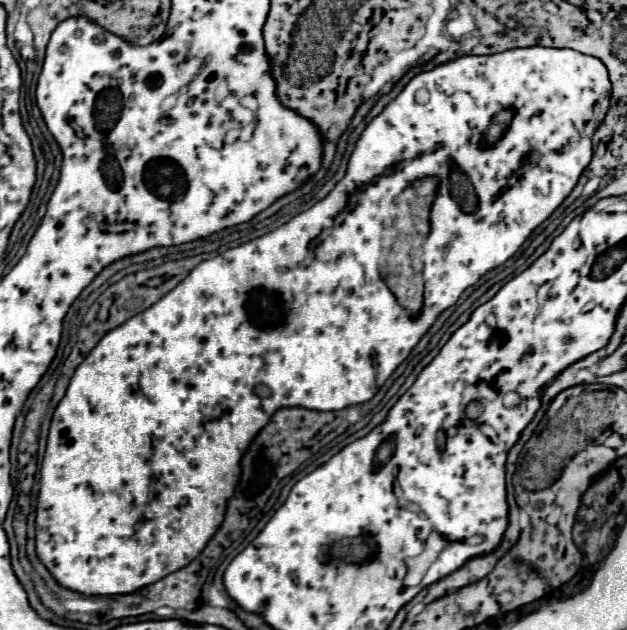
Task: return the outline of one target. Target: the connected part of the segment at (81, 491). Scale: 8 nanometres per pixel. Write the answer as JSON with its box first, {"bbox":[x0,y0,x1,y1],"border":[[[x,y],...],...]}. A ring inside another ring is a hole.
{"bbox":[36,45,610,595],"border":[[[534,45],[534,47],[524,47],[524,49],[508,49],[502,53],[494,53],[494,55],[462,55],[458,59],[452,59],[448,63],[436,65],[430,71],[422,71],[416,77],[412,77],[408,81],[408,85],[398,93],[398,97],[394,101],[390,101],[380,115],[376,115],[360,133],[354,151],[350,153],[348,159],[348,169],[342,181],[336,183],[336,187],[316,205],[312,205],[310,209],[298,213],[296,217],[292,217],[288,223],[280,225],[278,229],[252,239],[240,247],[228,249],[208,261],[202,261],[196,269],[190,271],[190,275],[176,285],[168,295],[164,295],[158,303],[154,303],[150,309],[134,315],[132,319],[128,319],[126,323],[122,323],[120,327],[108,331],[108,335],[104,335],[100,339],[100,343],[88,353],[88,357],[78,365],[74,377],[70,379],[70,385],[66,389],[64,399],[58,403],[52,423],[50,423],[50,433],[48,433],[48,445],[46,445],[46,453],[44,453],[44,461],[42,461],[42,471],[40,471],[40,493],[38,493],[38,505],[36,505],[36,553],[38,559],[48,567],[48,571],[52,571],[52,577],[66,589],[82,593],[82,595],[126,595],[132,593],[140,587],[146,587],[150,583],[160,581],[162,577],[178,571],[180,567],[188,565],[192,559],[196,559],[200,555],[200,551],[206,547],[206,543],[212,539],[212,535],[216,533],[216,529],[220,527],[224,513],[226,513],[226,503],[234,493],[234,487],[238,483],[240,477],[240,459],[248,447],[248,443],[258,435],[258,431],[270,421],[270,417],[274,415],[274,411],[278,411],[280,407],[304,407],[304,409],[314,409],[314,411],[338,411],[350,405],[358,405],[358,403],[366,403],[370,401],[378,389],[384,385],[384,381],[392,375],[392,371],[406,361],[406,357],[410,355],[410,351],[418,345],[418,341],[426,335],[426,331],[434,325],[434,321],[438,319],[438,315],[452,307],[460,295],[464,293],[466,287],[474,285],[486,271],[502,265],[504,261],[508,261],[520,247],[522,243],[530,237],[530,233],[542,223],[546,221],[554,209],[570,195],[570,191],[576,187],[582,171],[588,167],[590,159],[592,159],[592,141],[590,137],[594,135],[594,131],[598,129],[598,125],[604,121],[606,111],[610,105],[610,79],[608,79],[608,69],[604,67],[604,63],[596,57],[590,55],[582,55],[578,51],[572,49],[554,49],[554,47],[542,47],[542,45]],[[418,89],[426,89],[430,99],[428,103],[416,103],[416,91]],[[512,107],[516,109],[516,117],[510,123],[508,131],[504,133],[504,137],[498,141],[498,145],[494,145],[492,149],[482,149],[480,141],[484,131],[488,129],[492,117],[506,109]],[[510,143],[534,143],[536,149],[540,151],[540,161],[536,167],[532,167],[530,171],[526,171],[518,185],[514,187],[506,187],[510,181]],[[418,177],[438,177],[440,179],[440,189],[438,189],[438,197],[432,205],[430,211],[430,234],[428,235],[424,248],[427,258],[424,258],[425,270],[426,268],[436,268],[436,279],[433,281],[426,280],[424,284],[424,309],[418,317],[408,315],[408,311],[398,305],[396,297],[392,295],[392,291],[386,287],[386,283],[380,279],[378,269],[374,269],[374,265],[370,263],[368,267],[364,265],[362,273],[360,269],[356,271],[356,267],[342,267],[342,259],[340,259],[340,251],[344,243],[350,243],[350,233],[348,235],[340,235],[340,227],[336,225],[338,215],[348,207],[348,203],[354,201],[354,195],[362,189],[364,193],[356,195],[358,203],[378,203],[380,195],[398,195],[406,183],[418,179]],[[452,177],[456,177],[456,201],[452,199]],[[266,287],[266,289],[274,289],[280,291],[282,299],[284,299],[284,307],[286,307],[286,321],[276,325],[276,327],[268,327],[268,329],[260,329],[256,325],[252,325],[248,321],[246,315],[246,299],[248,293]],[[258,383],[266,383],[272,389],[272,397],[268,399],[260,399],[252,393],[254,385]]]}

